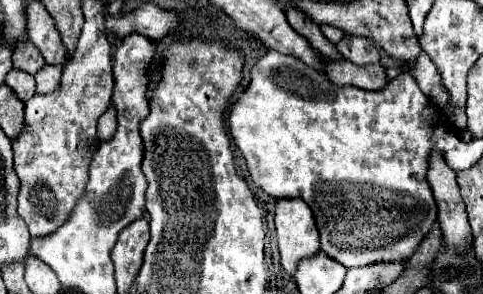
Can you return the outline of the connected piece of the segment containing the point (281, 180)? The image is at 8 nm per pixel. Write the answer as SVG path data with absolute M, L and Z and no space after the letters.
M267 51L261 61L257 61L251 69L251 81L247 89L237 97L229 111L229 131L235 139L237 149L247 161L247 169L251 173L251 179L257 187L261 187L267 195L275 199L283 199L283 195L299 195L313 211L315 223L319 227L321 235L321 251L327 253L331 259L339 261L347 269L351 267L365 267L371 263L381 263L381 261L401 261L405 263L411 259L419 243L425 239L425 235L433 229L433 223L437 221L437 203L433 199L433 191L429 191L429 181L425 179L425 171L429 169L429 155L433 149L443 149L443 151L453 151L453 133L443 127L441 111L435 107L425 93L419 89L417 81L411 77L409 71L401 73L393 81L389 81L383 89L379 91L365 91L357 87L333 87L329 79L315 69L303 65L295 57L277 53L277 51Z

